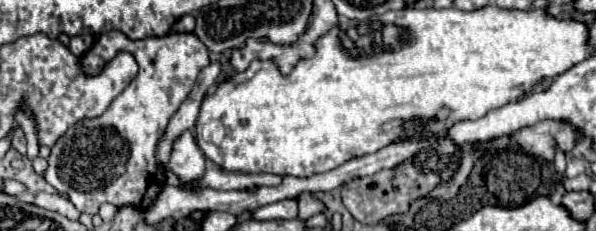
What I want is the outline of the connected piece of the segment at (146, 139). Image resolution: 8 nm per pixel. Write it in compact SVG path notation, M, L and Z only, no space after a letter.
M119 31L99 35L81 63L87 73L97 73L119 51L135 55L139 63L137 77L101 117L95 121L79 121L53 145L45 173L45 181L63 197L67 195L77 211L87 215L95 215L101 203L147 209L147 205L155 201L165 183L163 169L155 161L159 133L163 133L163 125L167 125L175 109L179 109L191 93L199 71L209 65L209 49L195 33L167 33L163 37L131 41Z

